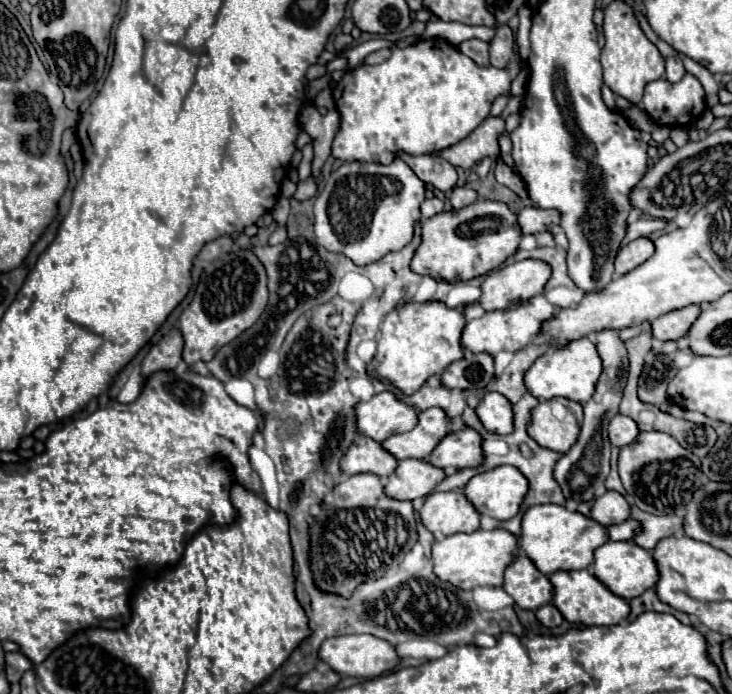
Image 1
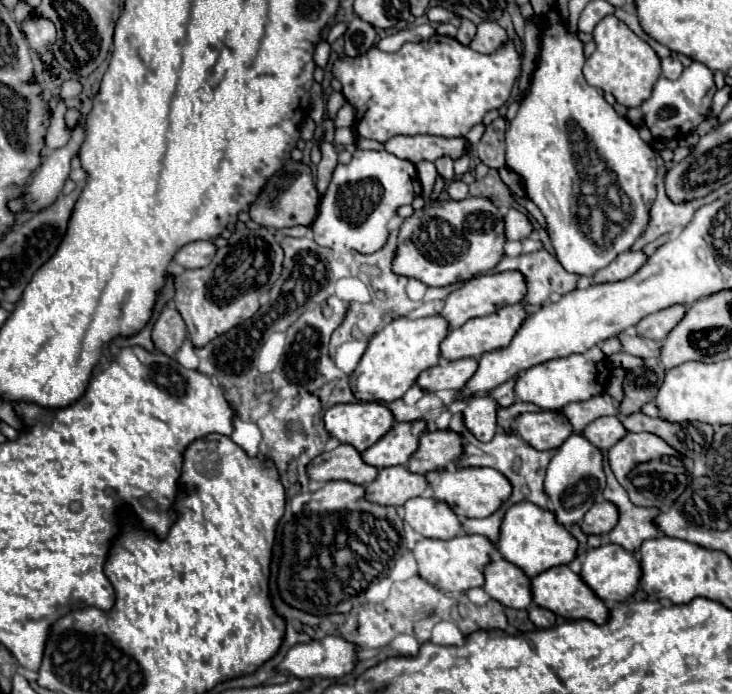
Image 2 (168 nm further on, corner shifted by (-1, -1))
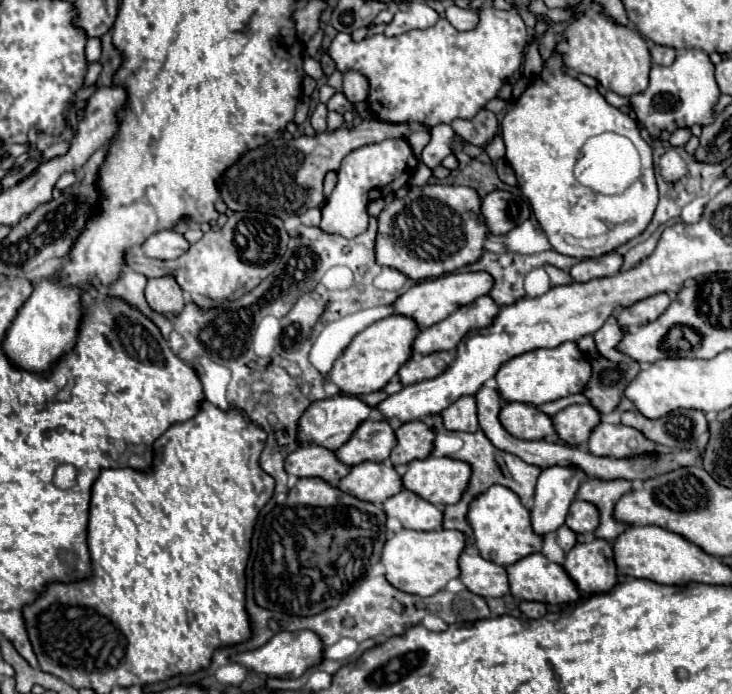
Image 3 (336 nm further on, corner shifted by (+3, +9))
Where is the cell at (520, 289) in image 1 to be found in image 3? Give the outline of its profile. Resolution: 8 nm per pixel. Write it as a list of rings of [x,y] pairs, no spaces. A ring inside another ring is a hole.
[[[452,273],[452,275],[438,277],[438,279],[420,281],[392,303],[392,311],[396,315],[410,317],[418,325],[418,329],[424,329],[424,327],[430,327],[430,325],[446,319],[458,307],[468,305],[482,295],[488,295],[492,285],[494,285],[494,279],[488,273]]]

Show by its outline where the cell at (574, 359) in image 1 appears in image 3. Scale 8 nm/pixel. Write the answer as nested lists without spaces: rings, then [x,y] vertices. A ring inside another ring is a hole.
[[[568,341],[554,349],[536,349],[536,351],[512,357],[498,369],[494,379],[498,383],[498,393],[506,403],[520,401],[520,403],[538,407],[568,395],[582,393],[590,379],[590,373],[592,373],[590,363],[584,359],[576,343]]]

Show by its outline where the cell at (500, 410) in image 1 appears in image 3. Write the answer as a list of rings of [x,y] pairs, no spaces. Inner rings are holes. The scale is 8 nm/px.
[[[460,397],[442,413],[444,427],[450,431],[478,431],[478,417],[476,417],[476,399],[474,397]]]

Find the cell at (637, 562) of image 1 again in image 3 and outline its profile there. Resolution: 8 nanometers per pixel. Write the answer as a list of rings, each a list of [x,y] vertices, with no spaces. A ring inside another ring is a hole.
[[[604,539],[574,545],[566,553],[562,567],[584,597],[594,593],[606,593],[616,585],[612,545]]]

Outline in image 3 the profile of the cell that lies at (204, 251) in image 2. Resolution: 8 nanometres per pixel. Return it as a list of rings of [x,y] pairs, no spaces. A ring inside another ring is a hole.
[[[174,231],[154,233],[140,245],[140,249],[144,251],[146,257],[162,259],[162,261],[180,257],[188,247],[190,247],[190,243],[180,233],[174,233]]]

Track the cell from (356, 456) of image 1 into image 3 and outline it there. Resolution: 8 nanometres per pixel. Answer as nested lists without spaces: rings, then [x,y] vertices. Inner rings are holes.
[[[300,445],[286,457],[284,469],[288,475],[318,477],[330,485],[336,485],[348,473],[348,467],[342,465],[332,451],[318,445]]]

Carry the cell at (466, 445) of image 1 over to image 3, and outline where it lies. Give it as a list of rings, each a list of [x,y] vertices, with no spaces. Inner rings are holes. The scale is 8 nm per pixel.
[[[422,421],[402,423],[396,431],[396,447],[390,453],[392,465],[406,465],[414,459],[426,459],[434,445],[434,431]]]

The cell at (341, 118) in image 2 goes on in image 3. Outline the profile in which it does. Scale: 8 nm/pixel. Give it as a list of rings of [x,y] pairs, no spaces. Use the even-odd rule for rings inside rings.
[[[346,71],[344,73],[344,89],[342,91],[350,103],[366,101],[368,89],[370,89],[370,85],[362,73],[358,73],[358,71]]]

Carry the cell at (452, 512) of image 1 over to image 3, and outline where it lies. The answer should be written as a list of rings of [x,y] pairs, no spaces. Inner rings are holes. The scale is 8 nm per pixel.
[[[400,491],[384,501],[386,517],[396,517],[404,529],[436,531],[442,527],[442,511],[410,491]]]

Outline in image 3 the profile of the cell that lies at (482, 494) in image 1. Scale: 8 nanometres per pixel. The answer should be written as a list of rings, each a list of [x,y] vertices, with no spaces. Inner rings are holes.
[[[426,457],[422,461],[410,461],[408,471],[402,475],[404,489],[416,493],[418,497],[426,499],[428,503],[432,503],[436,507],[446,507],[446,505],[458,503],[468,481],[470,481],[470,465],[466,465],[464,461],[458,461],[458,459],[450,459],[450,457]]]

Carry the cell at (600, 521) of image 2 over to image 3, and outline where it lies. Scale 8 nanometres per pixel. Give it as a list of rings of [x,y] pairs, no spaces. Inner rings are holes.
[[[576,499],[570,505],[566,527],[570,527],[574,533],[592,533],[598,527],[598,509],[594,509],[592,503]]]

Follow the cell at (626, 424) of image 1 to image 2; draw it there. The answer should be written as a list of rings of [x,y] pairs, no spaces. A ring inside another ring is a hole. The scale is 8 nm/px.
[[[600,417],[582,431],[582,435],[602,451],[614,447],[614,443],[618,443],[618,439],[624,439],[626,433],[628,431],[626,427],[622,427],[622,421],[618,417]]]

